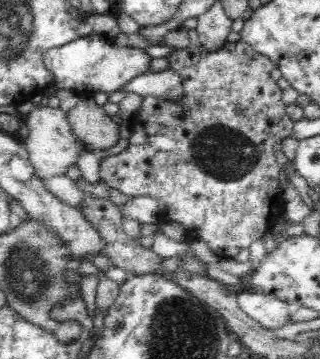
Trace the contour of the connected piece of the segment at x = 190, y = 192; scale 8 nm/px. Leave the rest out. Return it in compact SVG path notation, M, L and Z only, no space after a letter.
M239 40L235 43L225 43L221 49L218 51L207 51L205 47L201 46L198 42L192 42L187 49L177 49L173 52L171 52L170 55L167 55L164 57L165 60L167 60L167 64L169 64L169 69L174 71L174 73L177 73L179 77L181 77L182 85L183 85L183 96L180 99L177 99L175 102L173 100L161 100L159 97L155 96L148 96L143 98L141 108L137 111L135 116L133 116L131 120L131 127L130 132L131 136L128 139L128 147L126 147L122 152L118 153L117 155L103 158L100 161L100 179L101 182L105 185L107 185L110 189L115 189L116 191L119 191L120 195L127 195L130 199L133 197L140 197L143 195L147 195L148 197L151 197L152 199L155 199L157 201L157 204L159 206L159 213L162 221L177 221L177 223L181 223L181 225L184 225L189 233L190 237L201 239L201 241L208 242L211 249L221 258L234 258L237 254L239 254L240 251L246 249L249 251L250 245L255 240L261 240L263 239L264 235L271 231L272 227L277 223L277 219L283 214L283 206L285 205L284 199L282 197L282 189L279 187L279 172L281 169L279 168L279 165L277 164L277 161L275 160L275 144L278 141L281 141L283 139L286 139L290 134L292 133L292 128L294 127L294 122L289 119L287 116L286 106L283 104L282 101L282 91L279 89L279 87L276 85L276 82L273 81L271 78L271 71L276 67L267 57L264 57L263 55L260 55L260 53L257 53L252 50L250 46L247 46L247 43L245 43L243 40Z

